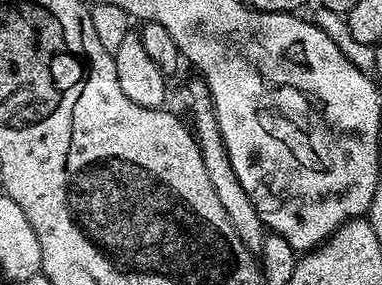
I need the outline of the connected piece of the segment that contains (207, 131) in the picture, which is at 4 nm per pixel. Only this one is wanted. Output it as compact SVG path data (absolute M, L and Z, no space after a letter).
M194 79L190 85L190 117L200 147L200 155L204 159L204 168L208 171L208 180L211 181L216 196L220 198L220 204L224 207L228 220L232 222L232 228L236 230L236 235L240 235L240 243L244 243L244 247L248 247L250 253L261 254L264 239L268 235L267 227L260 219L260 215L256 215L256 207L252 207L252 199L244 195L244 187L240 187L240 179L236 179L236 171L232 171L232 163L228 163L228 151L224 151L224 139L216 123L212 95L201 79Z

